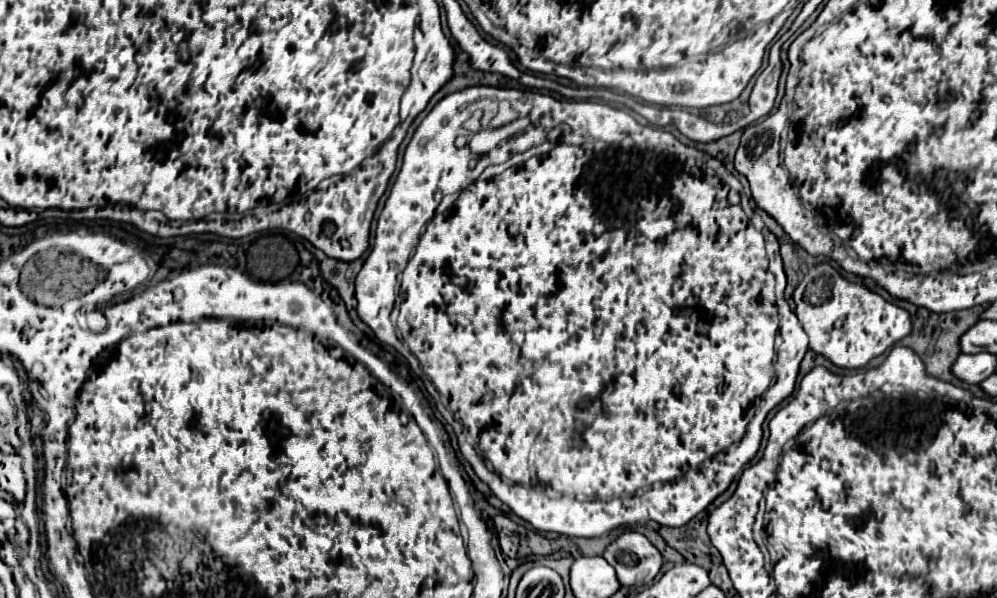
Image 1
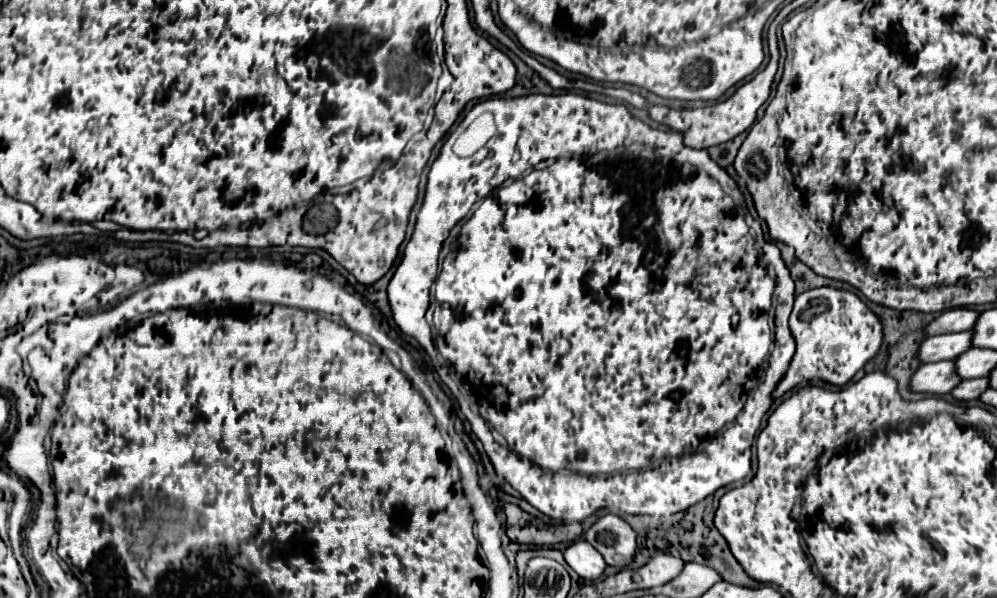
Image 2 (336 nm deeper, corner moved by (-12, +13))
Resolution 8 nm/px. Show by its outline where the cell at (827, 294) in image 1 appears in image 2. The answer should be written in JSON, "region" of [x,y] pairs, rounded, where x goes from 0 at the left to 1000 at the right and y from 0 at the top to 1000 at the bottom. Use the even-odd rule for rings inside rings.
{"region":[[[835,478],[814,482],[798,495],[792,552],[798,569],[798,592],[788,629],[780,642],[776,666],[814,632],[847,645],[871,602],[879,595],[887,569],[887,542],[883,528],[879,528],[857,488]]]}

